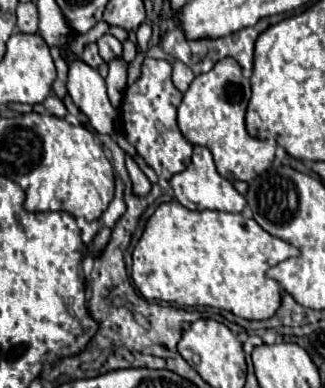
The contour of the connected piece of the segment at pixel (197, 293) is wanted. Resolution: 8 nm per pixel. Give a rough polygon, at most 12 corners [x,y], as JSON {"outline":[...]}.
{"outline":[[159,204],[133,250],[147,300],[267,320],[295,254],[253,218]]}

